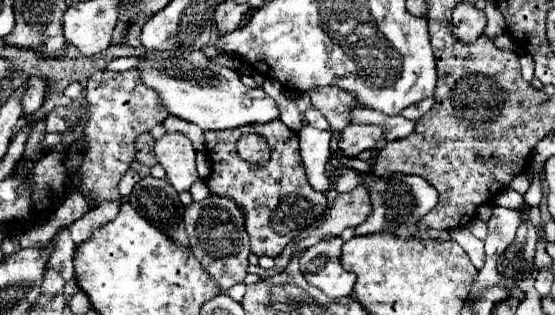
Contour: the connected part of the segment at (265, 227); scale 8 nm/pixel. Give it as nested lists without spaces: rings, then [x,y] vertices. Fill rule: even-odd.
[[[280,120],[267,124],[248,124],[234,129],[204,132],[206,154],[210,158],[212,174],[208,186],[212,194],[234,198],[246,214],[246,230],[250,232],[250,246],[256,256],[278,256],[286,244],[298,240],[298,236],[314,226],[328,210],[328,198],[310,186],[300,156],[298,134]],[[240,134],[264,134],[270,146],[270,162],[265,167],[246,164],[236,152],[236,140]]]

